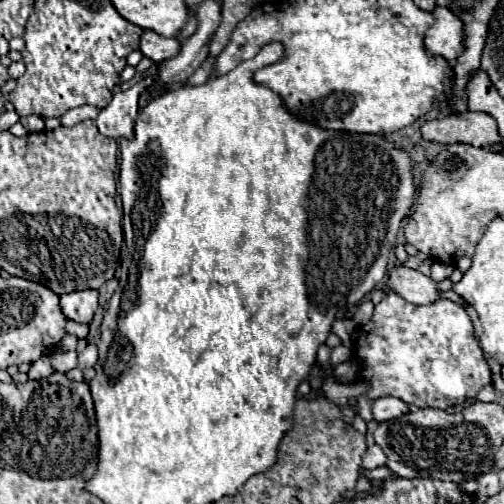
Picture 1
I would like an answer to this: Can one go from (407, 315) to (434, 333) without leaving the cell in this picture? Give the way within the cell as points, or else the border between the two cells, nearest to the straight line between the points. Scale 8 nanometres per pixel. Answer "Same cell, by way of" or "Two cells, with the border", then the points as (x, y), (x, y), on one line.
Same cell, by way of (423, 323)

